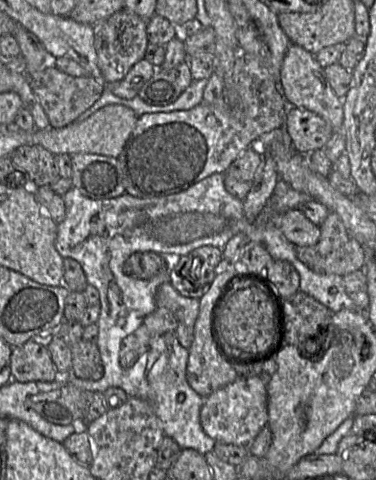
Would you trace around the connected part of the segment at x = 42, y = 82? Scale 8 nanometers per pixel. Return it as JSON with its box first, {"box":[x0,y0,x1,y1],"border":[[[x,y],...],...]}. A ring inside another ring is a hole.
{"box":[27,67,105,128],"border":[[[49,67],[35,73],[27,73],[30,87],[41,104],[51,128],[62,128],[75,121],[102,95],[105,85],[91,76],[73,77],[56,67]]]}

